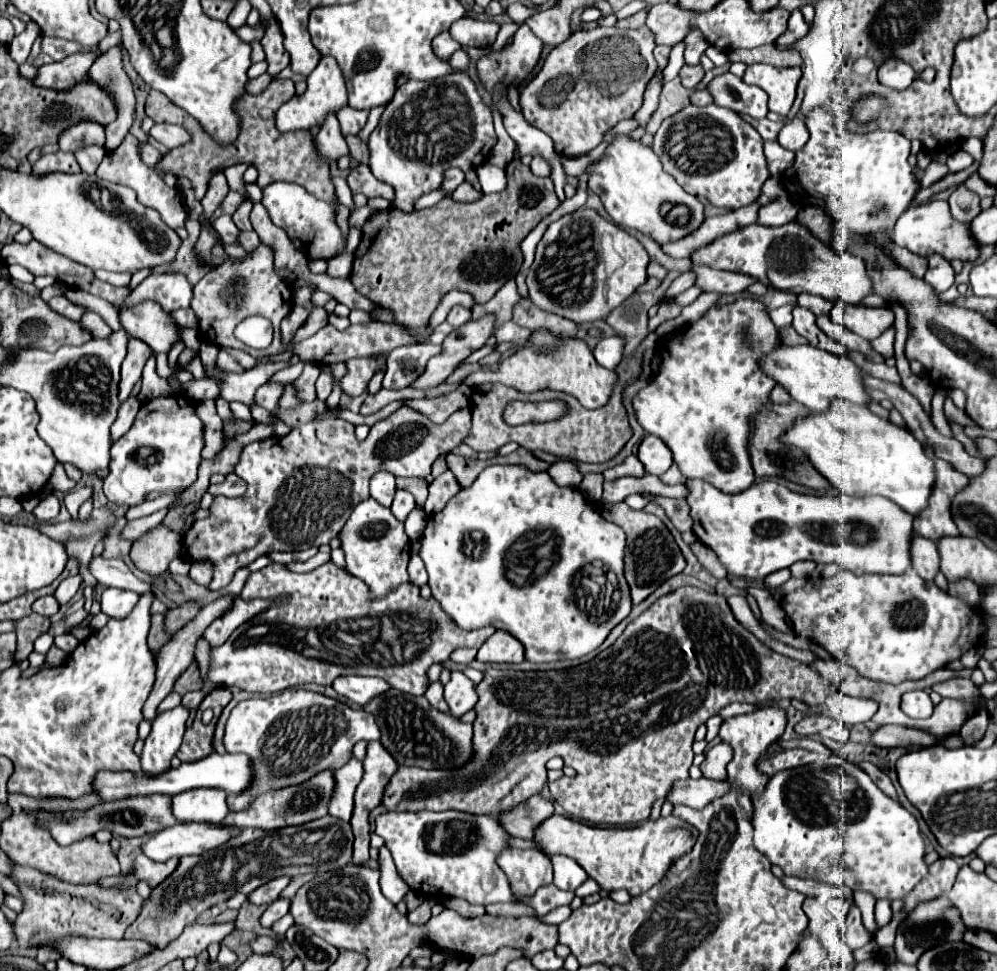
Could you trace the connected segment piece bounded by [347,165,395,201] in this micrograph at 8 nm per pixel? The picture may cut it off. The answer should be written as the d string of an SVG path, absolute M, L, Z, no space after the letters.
M357 165L355 169L351 169L347 175L347 183L353 193L363 193L365 197L385 197L389 201L393 201L395 197L393 187L375 179L367 165Z

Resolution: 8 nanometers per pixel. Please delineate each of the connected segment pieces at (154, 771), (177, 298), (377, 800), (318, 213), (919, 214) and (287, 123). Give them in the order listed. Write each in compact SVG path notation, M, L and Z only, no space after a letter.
M175 707L173 711L157 715L141 753L145 775L161 775L171 769L171 759L181 745L187 719L189 711L183 707Z
M155 273L135 287L129 301L141 299L157 301L167 313L175 309L187 309L193 299L193 285L183 273Z
M373 741L367 747L363 769L365 775L355 791L355 809L351 817L351 827L355 835L353 863L367 863L369 859L369 811L381 805L383 791L395 775L397 763L379 741Z
M273 183L263 189L263 205L267 207L271 221L287 233L293 247L305 257L329 261L345 251L347 239L335 221L333 207L329 207L327 201L309 195L303 187L295 183Z
M927 201L927 203L921 203L921 205L909 207L899 217L899 221L895 223L893 241L899 247L905 247L911 253L917 253L921 257L929 257L929 255L937 253L937 255L945 257L947 261L959 259L959 261L965 261L965 263L973 263L981 255L977 241L971 235L969 223L961 223L961 221L953 219L947 201Z
M321 57L319 65L307 77L307 91L301 97L293 97L277 111L277 129L279 131L295 131L295 129L311 129L325 121L329 111L339 111L347 105L347 87L343 73L333 57Z

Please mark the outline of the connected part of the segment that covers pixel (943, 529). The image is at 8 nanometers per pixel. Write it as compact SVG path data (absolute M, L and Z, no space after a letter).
M925 445L925 453L929 459L935 461L935 483L933 491L929 495L929 503L923 511L919 511L913 519L913 529L931 541L937 541L943 535L959 535L951 515L949 515L949 503L961 487L967 483L967 475L961 475L959 471L953 471L951 463L937 459L933 449Z

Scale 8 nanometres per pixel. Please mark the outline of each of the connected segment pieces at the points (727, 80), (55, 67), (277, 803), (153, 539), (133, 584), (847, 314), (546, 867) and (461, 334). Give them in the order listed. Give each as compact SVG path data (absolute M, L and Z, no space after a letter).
M725 73L721 77L715 77L709 85L711 95L715 97L715 103L721 107L727 107L735 113L745 113L755 119L763 119L767 115L767 95L759 87L749 87L743 83L743 79Z
M93 53L69 55L61 63L39 67L37 75L33 77L33 83L37 87L47 87L47 89L57 89L57 91L73 89L79 83L87 83L87 73L93 61L95 61Z
M321 771L321 775L315 775L313 779L307 779L301 785L283 787L279 791L269 791L269 793L255 797L245 811L229 813L221 821L221 825L235 827L235 829L253 827L253 829L263 829L263 831L275 831L275 829L289 827L289 825L303 825L303 823L309 823L313 819L327 815L329 795L333 795L333 775L331 771Z
M163 525L149 529L131 547L133 565L147 575L159 575L167 571L167 565L179 555L181 555L181 535L169 531Z
M93 557L89 565L89 571L105 587L129 589L129 591L135 591L139 595L145 595L145 593L155 595L155 589L151 587L151 583L137 579L121 559Z
M835 301L831 309L831 319L845 329L857 333L859 337L871 341L893 325L893 311L889 307L867 307Z
M505 847L497 855L497 865L505 871L515 901L531 897L539 887L553 883L551 859L535 849Z
M485 317L481 321L469 321L463 327L455 329L453 333L449 333L443 341L443 351L435 357L429 359L425 373L419 375L411 387L415 389L431 389L437 387L441 383L445 383L445 379L477 349L481 349L489 335L493 333L493 317Z

